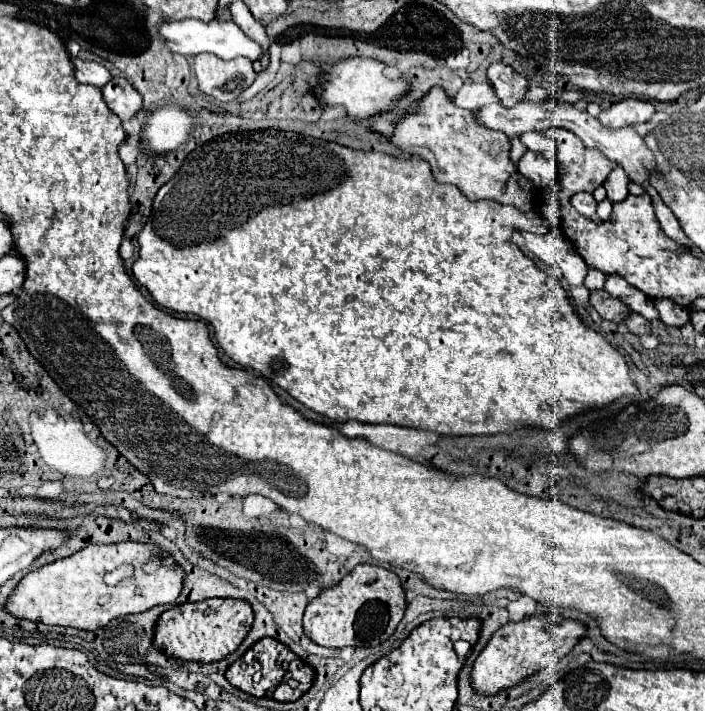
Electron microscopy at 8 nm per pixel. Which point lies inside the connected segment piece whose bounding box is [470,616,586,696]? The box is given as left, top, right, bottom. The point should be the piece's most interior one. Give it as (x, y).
(515, 652)

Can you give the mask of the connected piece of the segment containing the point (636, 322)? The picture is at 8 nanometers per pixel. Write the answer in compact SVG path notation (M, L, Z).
M636 312L626 320L626 326L628 326L628 330L630 330L632 334L636 334L636 336L646 336L646 334L650 334L650 322L648 322L644 316L636 314Z

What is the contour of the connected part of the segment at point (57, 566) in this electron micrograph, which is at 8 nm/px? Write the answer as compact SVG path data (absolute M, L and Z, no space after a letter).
M120 542L114 546L96 544L96 546L86 546L84 550L64 560L56 560L52 564L28 572L12 590L12 594L6 598L4 610L22 620L42 622L50 626L70 626L70 628L94 632L118 616L146 612L158 604L172 604L182 592L182 578L184 578L182 568L152 544L138 544L138 542Z

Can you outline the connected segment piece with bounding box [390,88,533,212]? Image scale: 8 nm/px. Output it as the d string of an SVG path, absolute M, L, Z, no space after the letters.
M432 88L422 100L420 110L396 124L390 140L408 154L420 154L428 160L432 174L440 184L454 184L470 200L512 204L522 212L533 208L533 194L520 188L518 166L508 156L508 136L494 130L482 130L482 126L474 122L474 114L454 106L442 88Z

